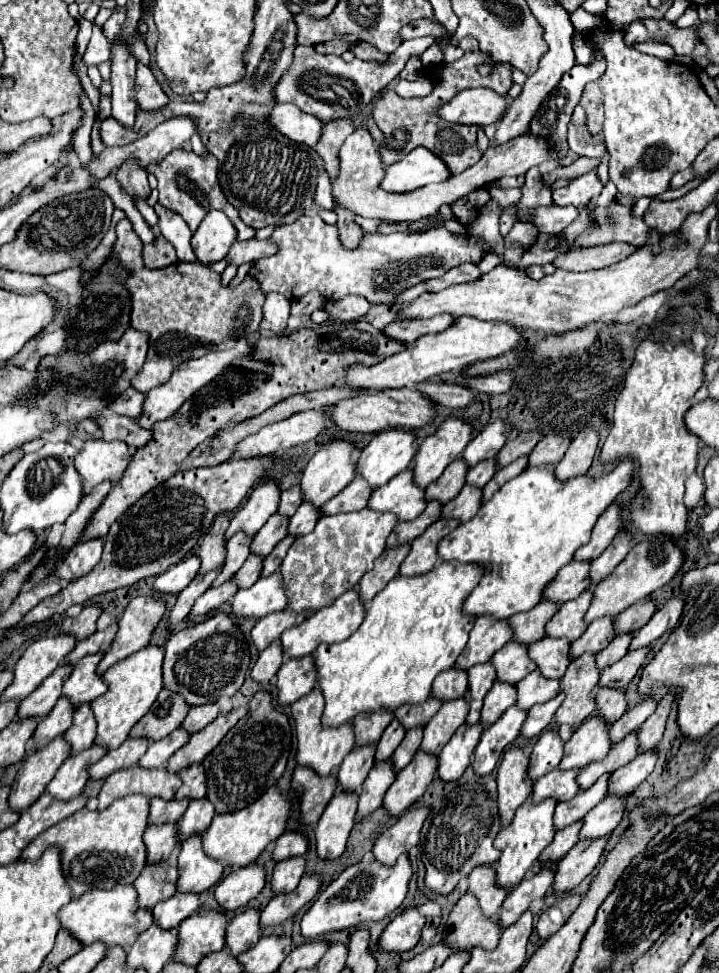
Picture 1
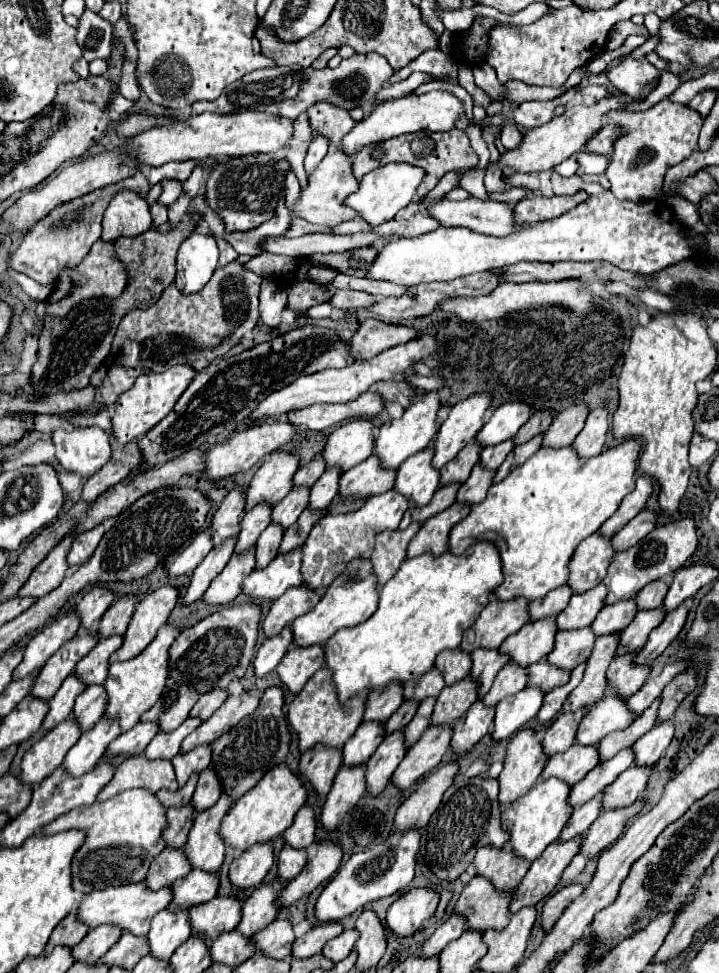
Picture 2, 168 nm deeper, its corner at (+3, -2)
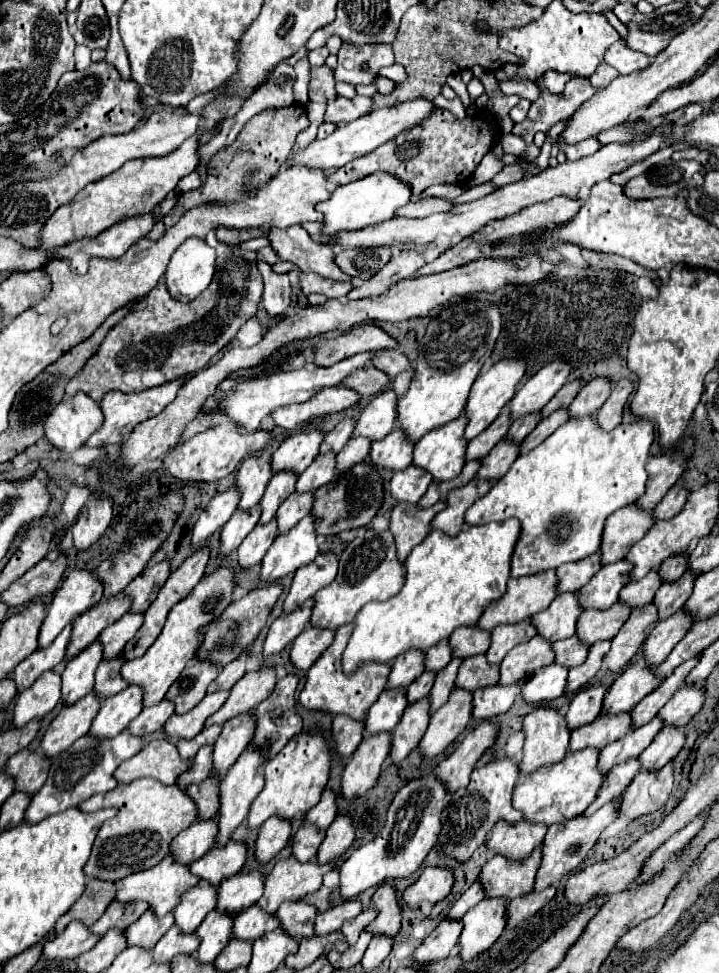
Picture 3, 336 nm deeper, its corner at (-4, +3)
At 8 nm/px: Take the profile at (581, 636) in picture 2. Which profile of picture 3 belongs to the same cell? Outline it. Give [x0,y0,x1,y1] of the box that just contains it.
[577,603,631,647]

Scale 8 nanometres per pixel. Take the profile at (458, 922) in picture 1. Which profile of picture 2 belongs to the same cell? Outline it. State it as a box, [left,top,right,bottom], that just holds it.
[454,876,512,932]

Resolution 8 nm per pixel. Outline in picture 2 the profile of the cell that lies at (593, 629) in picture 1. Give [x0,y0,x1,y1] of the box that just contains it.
[592,598,638,636]

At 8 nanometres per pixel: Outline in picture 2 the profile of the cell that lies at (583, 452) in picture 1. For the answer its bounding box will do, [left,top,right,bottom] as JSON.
[574,408,608,458]

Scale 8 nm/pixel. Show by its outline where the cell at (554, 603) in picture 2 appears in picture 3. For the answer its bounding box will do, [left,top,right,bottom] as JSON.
[557,553,601,593]

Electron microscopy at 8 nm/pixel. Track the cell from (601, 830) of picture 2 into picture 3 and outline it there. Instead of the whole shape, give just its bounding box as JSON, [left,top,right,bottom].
[617,763,673,821]

